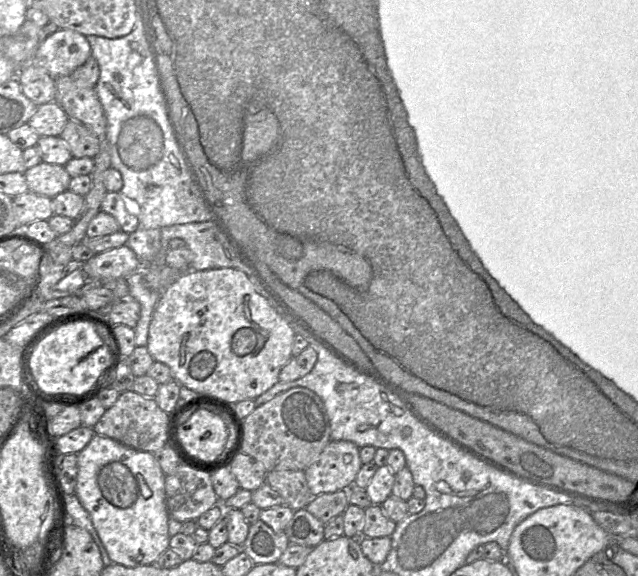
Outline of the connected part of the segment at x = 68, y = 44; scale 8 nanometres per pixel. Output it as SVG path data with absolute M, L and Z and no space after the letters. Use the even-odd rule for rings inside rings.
M58 29L39 46L35 63L53 79L70 76L91 56L87 38L75 31Z

